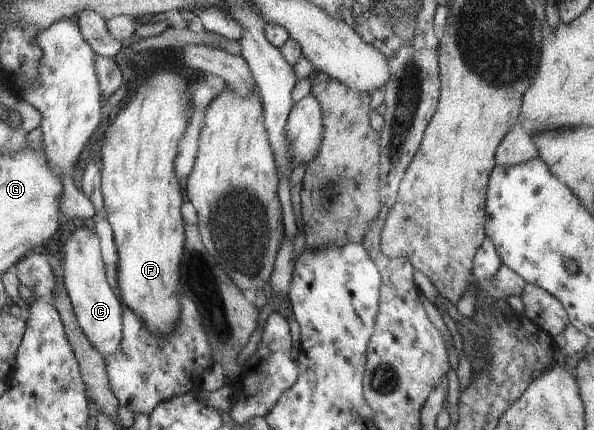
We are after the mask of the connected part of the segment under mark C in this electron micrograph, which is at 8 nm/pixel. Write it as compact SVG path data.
M79 226L71 229L63 246L64 278L68 286L79 324L85 330L95 348L106 357L121 350L121 297L111 286L104 247L100 236L91 227Z

